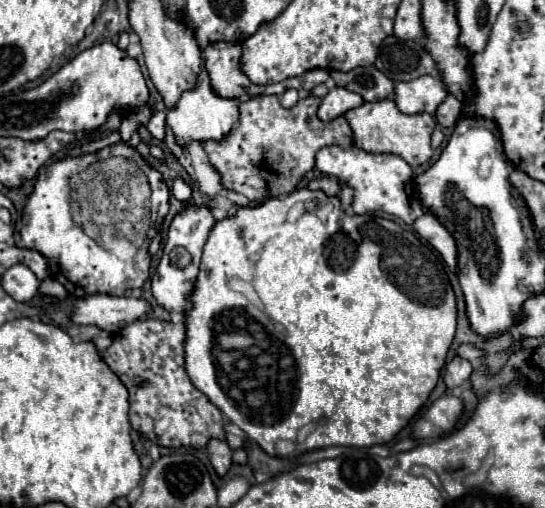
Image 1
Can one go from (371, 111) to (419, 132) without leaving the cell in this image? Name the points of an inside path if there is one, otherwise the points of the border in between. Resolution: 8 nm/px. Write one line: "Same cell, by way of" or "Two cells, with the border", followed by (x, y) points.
Same cell, by way of (395, 122)

